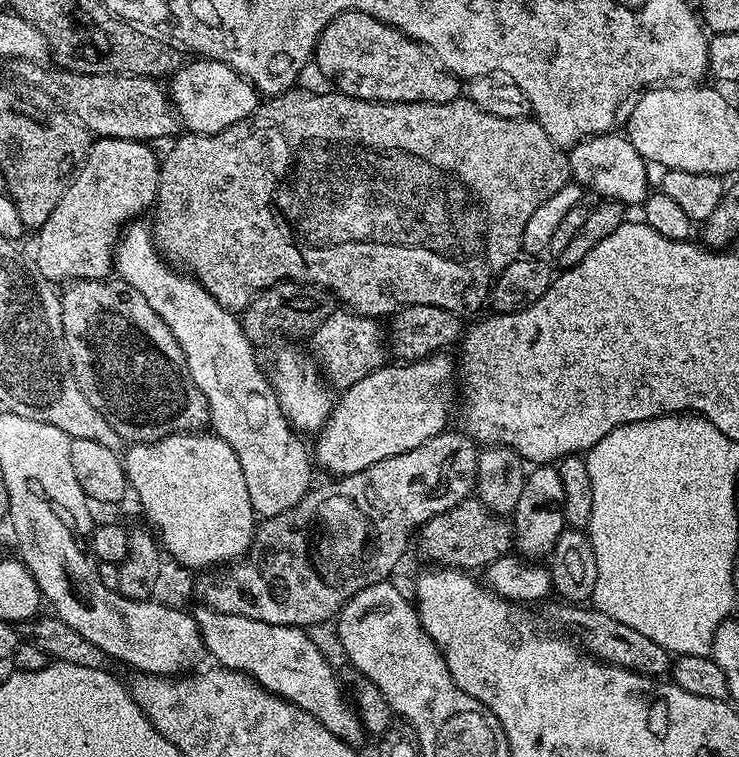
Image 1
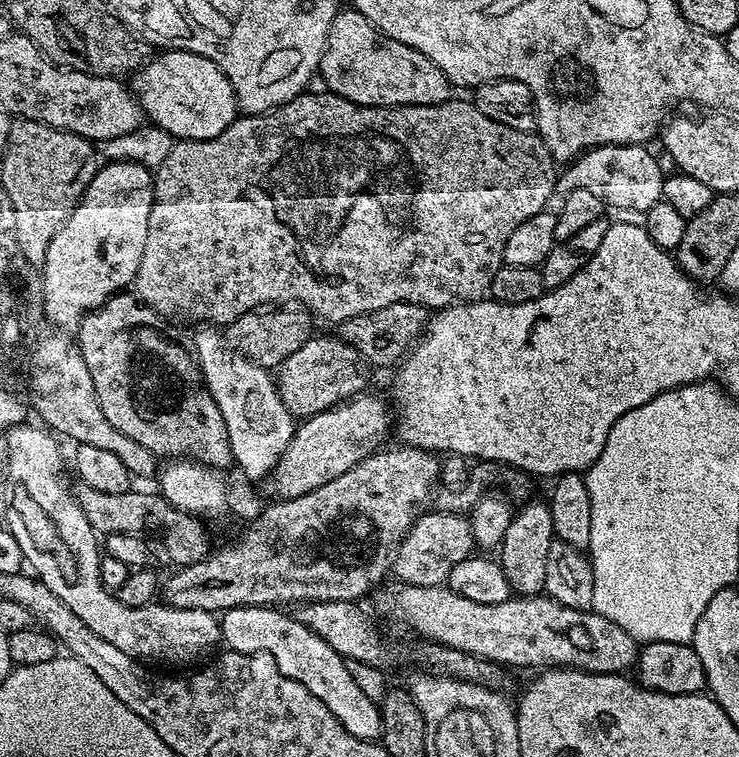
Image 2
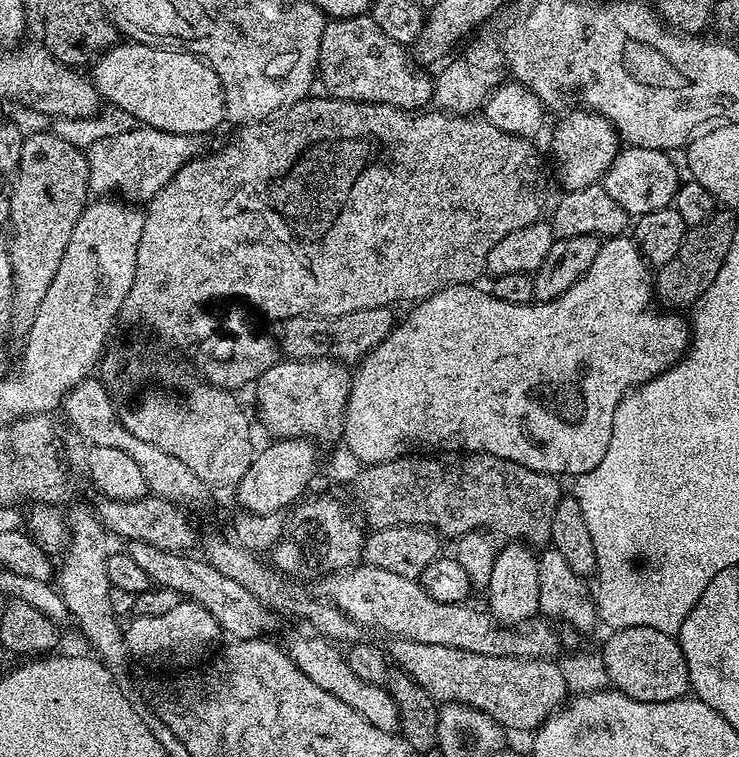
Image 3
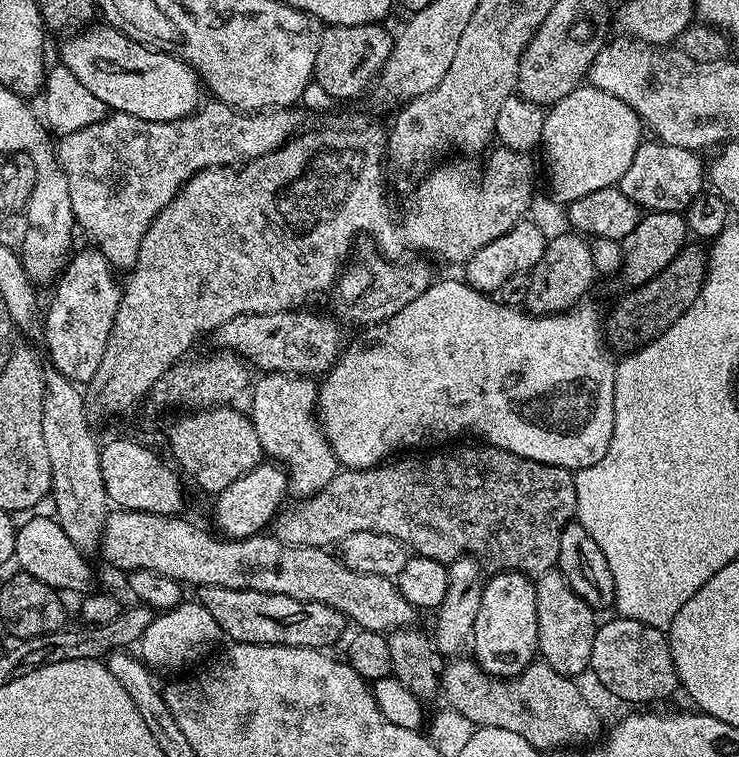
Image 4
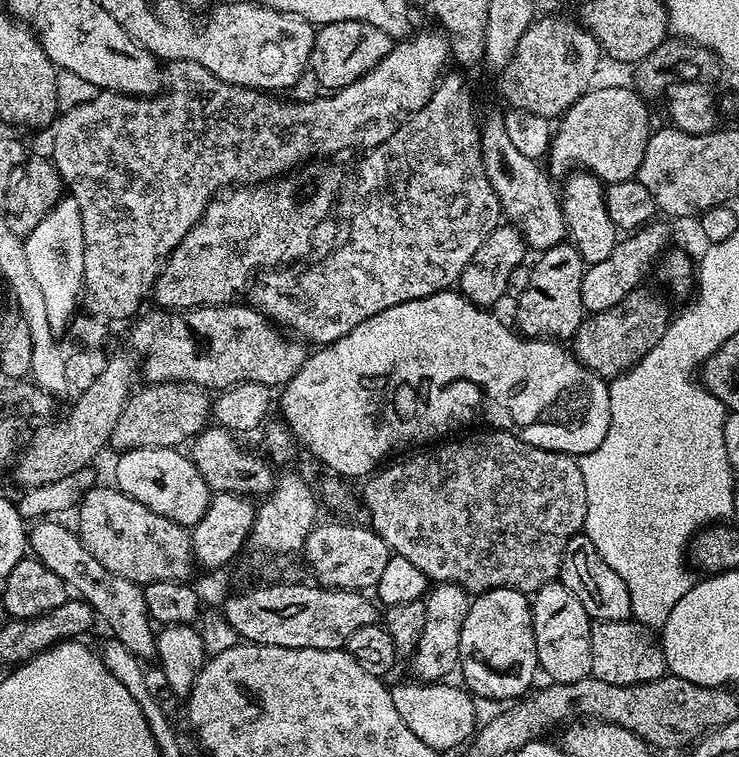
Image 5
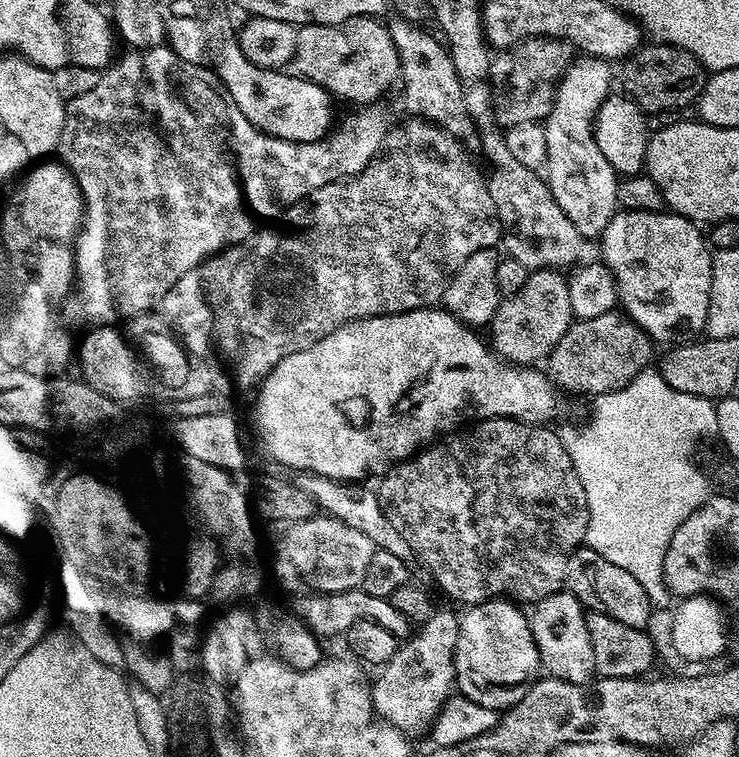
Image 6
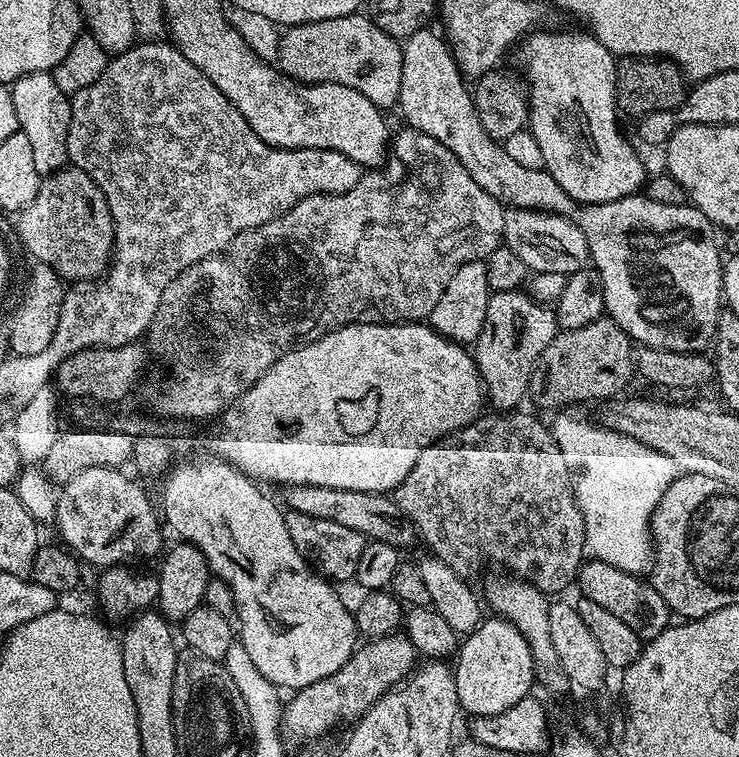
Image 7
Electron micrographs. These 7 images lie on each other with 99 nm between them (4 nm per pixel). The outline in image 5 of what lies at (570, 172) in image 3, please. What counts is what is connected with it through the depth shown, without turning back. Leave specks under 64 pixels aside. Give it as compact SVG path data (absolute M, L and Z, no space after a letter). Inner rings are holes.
M628 86L589 89L564 112L555 127L548 155L549 175L562 178L577 166L606 184L633 179L639 173L652 133L647 107L647 101Z

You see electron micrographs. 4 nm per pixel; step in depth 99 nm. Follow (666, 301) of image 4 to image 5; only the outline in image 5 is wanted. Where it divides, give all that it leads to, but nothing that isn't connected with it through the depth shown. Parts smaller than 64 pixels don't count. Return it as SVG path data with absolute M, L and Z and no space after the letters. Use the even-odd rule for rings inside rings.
M641 286L636 291L626 294L618 306L585 315L570 341L570 351L576 361L586 366L594 374L605 378L615 378L629 372L666 334L670 323L668 304L648 286Z

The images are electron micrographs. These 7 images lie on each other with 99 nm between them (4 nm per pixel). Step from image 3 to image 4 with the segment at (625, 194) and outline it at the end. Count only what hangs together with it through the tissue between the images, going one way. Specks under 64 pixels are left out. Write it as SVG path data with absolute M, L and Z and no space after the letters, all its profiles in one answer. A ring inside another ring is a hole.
M644 142L634 156L634 162L627 167L626 174L622 175L618 186L622 194L639 204L641 209L648 212L679 212L683 213L688 207L688 203L695 198L706 184L706 164L700 161L700 152L691 152L682 146L670 146L659 142Z

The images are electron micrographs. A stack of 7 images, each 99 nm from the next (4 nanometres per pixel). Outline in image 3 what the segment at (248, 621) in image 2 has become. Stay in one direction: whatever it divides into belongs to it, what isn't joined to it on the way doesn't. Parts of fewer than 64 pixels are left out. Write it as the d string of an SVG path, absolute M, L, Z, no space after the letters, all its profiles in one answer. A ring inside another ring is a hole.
M316 634L307 635L298 637L292 645L287 645L286 648L288 655L298 666L298 670L302 670L302 674L306 674L310 682L314 682L316 686L322 686L322 690L334 694L334 698L342 698L346 706L358 710L358 714L362 714L366 722L378 726L378 730L396 732L400 724L400 715L398 706L394 706L394 698L390 698L387 687L362 682L362 678L358 678L358 674L350 670L345 653L339 652L336 649L339 647L333 641L323 639Z

